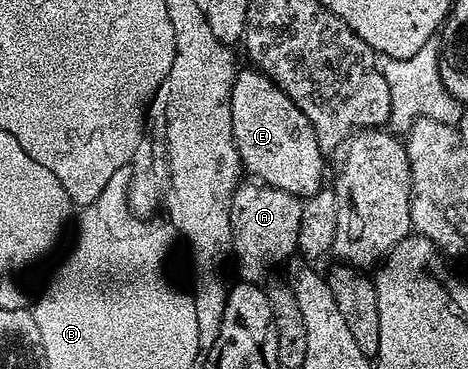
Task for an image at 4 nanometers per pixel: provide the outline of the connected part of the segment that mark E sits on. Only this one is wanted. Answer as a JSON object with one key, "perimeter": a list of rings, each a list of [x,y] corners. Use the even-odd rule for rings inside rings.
{"perimeter":[[[254,67],[240,68],[231,88],[231,114],[233,115],[233,139],[244,170],[252,178],[272,185],[281,191],[289,191],[295,197],[312,197],[324,188],[324,153],[319,149],[317,135],[305,119],[301,107],[281,91]]]}

